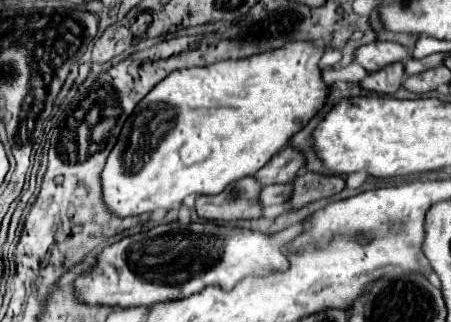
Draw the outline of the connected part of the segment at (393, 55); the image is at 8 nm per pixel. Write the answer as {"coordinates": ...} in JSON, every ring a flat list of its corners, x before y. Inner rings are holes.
{"coordinates":[[376,41,356,51,356,63,360,63,366,71,380,71,392,63,404,63,406,59,412,59,412,53,392,41]]}

